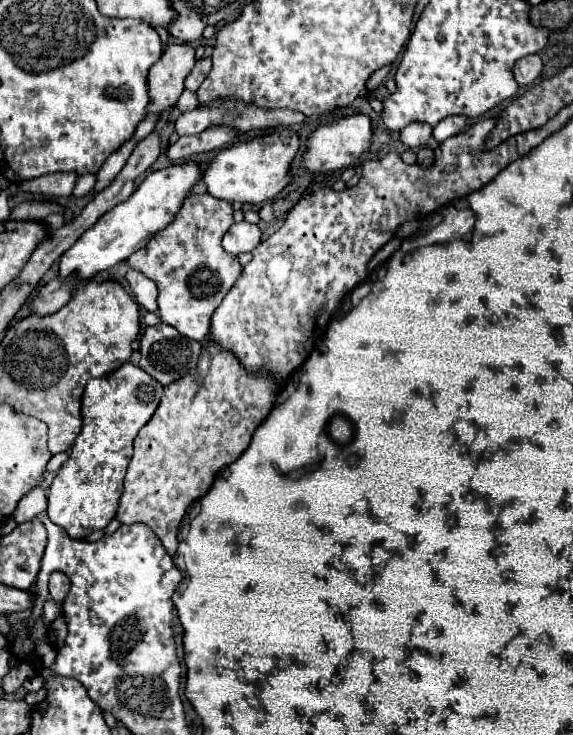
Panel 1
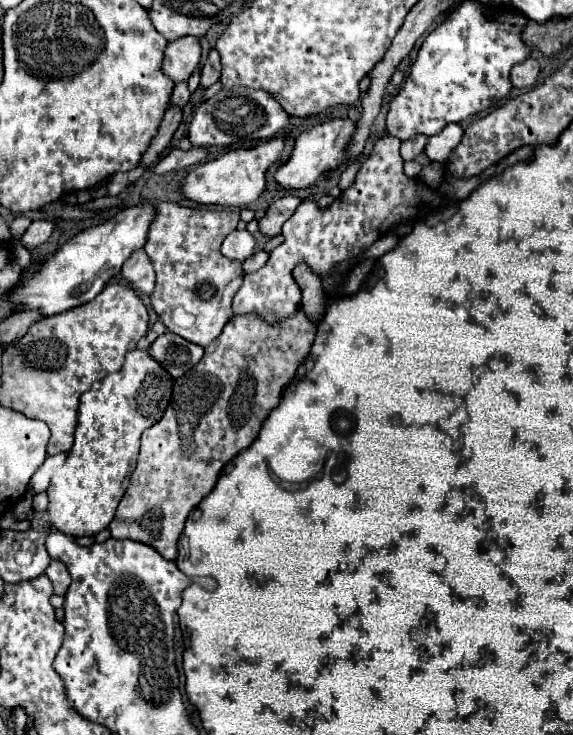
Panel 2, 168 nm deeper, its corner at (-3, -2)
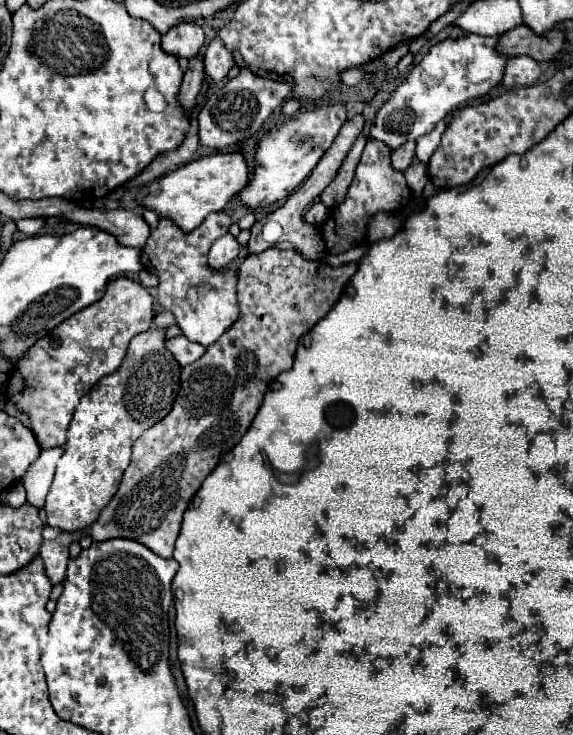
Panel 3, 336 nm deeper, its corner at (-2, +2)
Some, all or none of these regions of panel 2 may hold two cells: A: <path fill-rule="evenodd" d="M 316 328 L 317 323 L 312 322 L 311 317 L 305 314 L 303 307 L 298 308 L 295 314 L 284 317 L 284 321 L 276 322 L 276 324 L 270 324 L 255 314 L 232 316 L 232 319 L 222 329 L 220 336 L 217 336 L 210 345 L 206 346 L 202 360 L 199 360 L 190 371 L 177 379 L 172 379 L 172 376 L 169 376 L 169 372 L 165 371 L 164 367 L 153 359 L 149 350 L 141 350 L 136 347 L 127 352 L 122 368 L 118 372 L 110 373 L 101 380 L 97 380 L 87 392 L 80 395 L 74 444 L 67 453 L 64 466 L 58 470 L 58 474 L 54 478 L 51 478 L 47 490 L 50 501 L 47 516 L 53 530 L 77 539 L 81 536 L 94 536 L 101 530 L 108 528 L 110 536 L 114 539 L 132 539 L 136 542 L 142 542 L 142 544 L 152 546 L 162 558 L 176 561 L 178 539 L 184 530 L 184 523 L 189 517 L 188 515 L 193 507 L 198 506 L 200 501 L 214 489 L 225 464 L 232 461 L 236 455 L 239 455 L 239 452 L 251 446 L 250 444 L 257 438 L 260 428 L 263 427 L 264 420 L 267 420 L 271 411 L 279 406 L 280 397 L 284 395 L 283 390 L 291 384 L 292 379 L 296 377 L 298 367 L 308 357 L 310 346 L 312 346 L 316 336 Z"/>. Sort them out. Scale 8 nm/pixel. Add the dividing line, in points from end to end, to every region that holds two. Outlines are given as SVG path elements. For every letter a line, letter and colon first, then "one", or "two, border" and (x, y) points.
A: two, border (175, 379), (169, 401), (161, 417), (141, 434), (135, 466), (107, 527)

